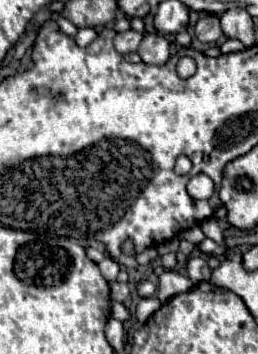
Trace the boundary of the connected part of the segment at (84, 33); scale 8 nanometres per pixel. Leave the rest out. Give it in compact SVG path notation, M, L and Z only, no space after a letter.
M82 28L82 30L78 30L78 34L76 34L76 46L88 46L94 38L96 38L98 34L96 34L96 30L92 30L92 28Z

